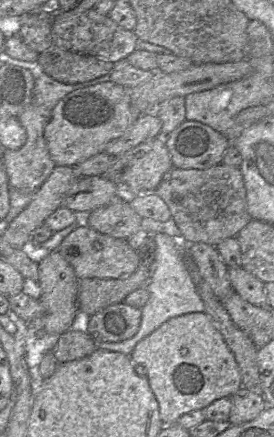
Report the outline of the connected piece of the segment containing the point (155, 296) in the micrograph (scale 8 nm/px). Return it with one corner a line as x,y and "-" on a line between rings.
164,233
151,236
154,236
156,243
156,254
146,285
149,291
149,300
141,308
139,330
132,338
121,342
96,342
96,349
119,352
130,356
137,343
169,319
192,312
205,312
204,302
198,294
196,282
192,278
192,263
187,257
188,244
183,239
175,239

